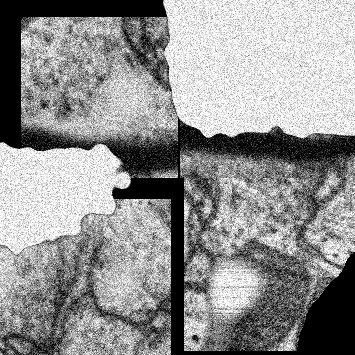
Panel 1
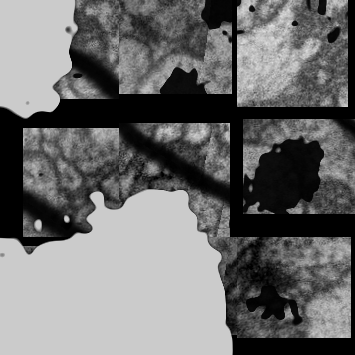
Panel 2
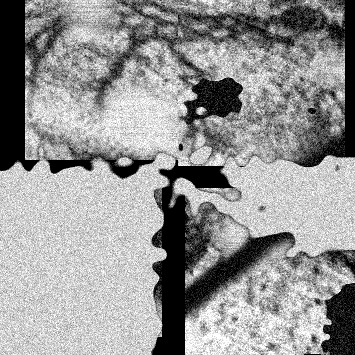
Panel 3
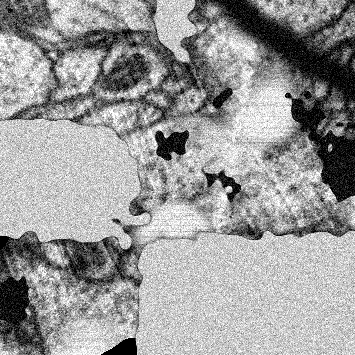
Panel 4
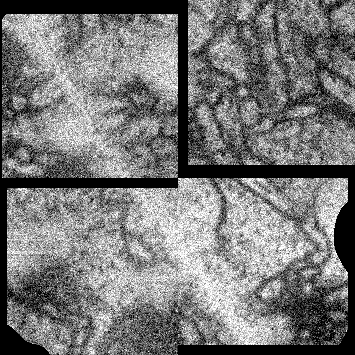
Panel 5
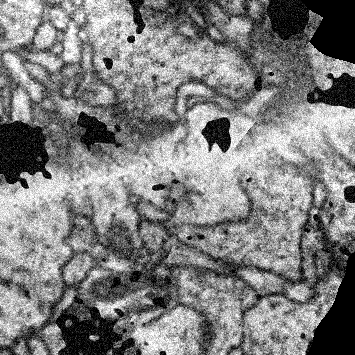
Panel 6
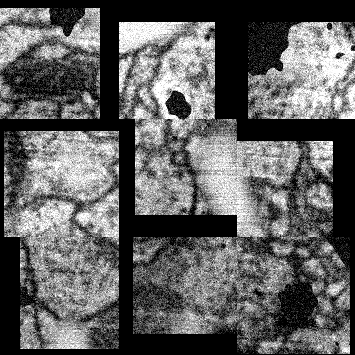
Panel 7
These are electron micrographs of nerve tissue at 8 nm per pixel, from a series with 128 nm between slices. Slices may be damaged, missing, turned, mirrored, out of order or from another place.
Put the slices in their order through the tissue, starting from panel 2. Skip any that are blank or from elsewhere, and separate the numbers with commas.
2, 4, 3, 6, 5, 1, 7

